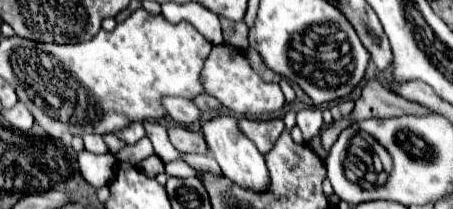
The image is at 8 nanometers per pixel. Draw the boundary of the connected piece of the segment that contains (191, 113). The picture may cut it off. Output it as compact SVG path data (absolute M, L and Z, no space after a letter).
M169 96L169 98L161 98L161 104L163 104L165 112L169 114L169 118L173 118L175 122L185 124L185 126L195 122L201 114L201 110L187 98L175 98L175 96L171 98Z

